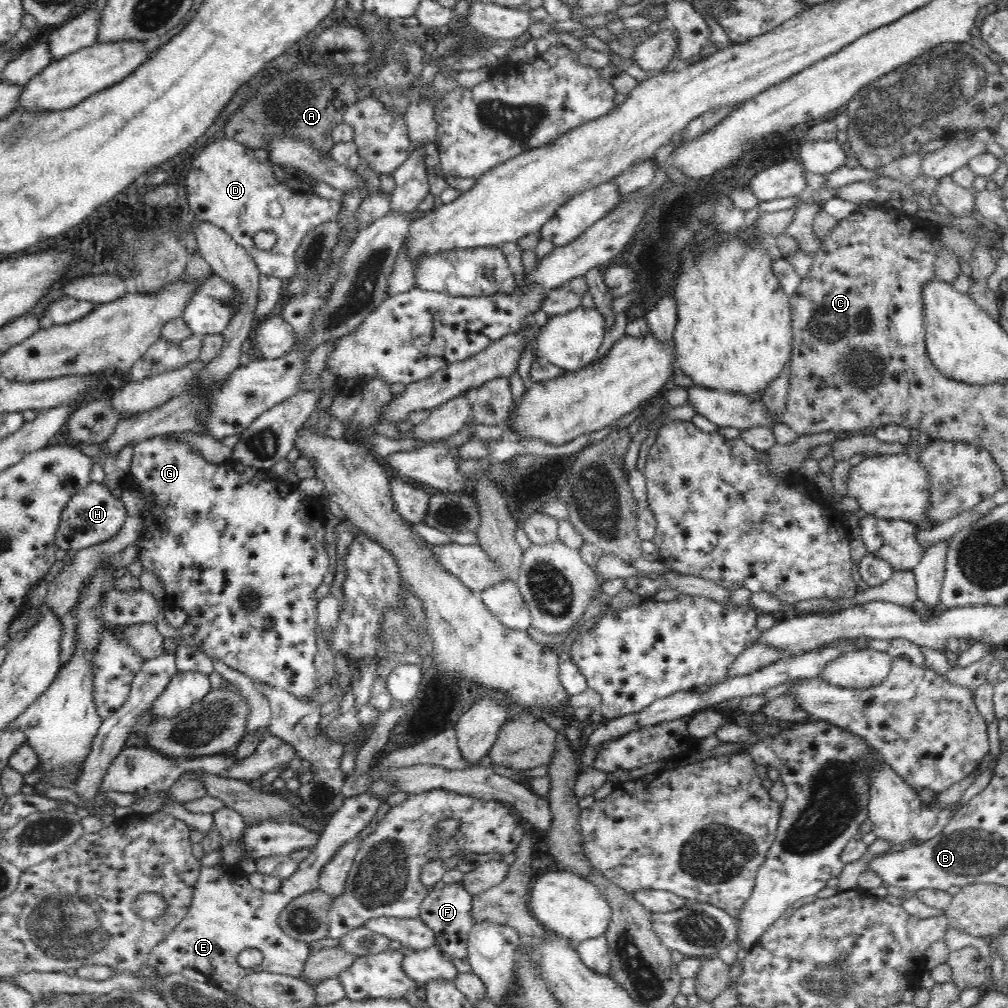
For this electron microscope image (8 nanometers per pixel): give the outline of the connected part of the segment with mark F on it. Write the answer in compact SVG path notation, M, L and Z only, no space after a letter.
M463 882L446 885L442 890L430 889L422 904L419 918L434 931L437 944L448 957L463 959L467 956L467 942L474 921L472 919L473 897L464 888Z

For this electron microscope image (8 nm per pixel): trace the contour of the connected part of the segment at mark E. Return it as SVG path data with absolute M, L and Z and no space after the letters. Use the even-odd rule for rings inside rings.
M370 791L345 799L342 808L334 812L331 822L321 832L318 844L310 849L308 858L299 864L298 871L289 880L283 881L276 893L262 892L252 887L248 875L238 865L228 868L202 866L188 915L158 946L152 948L143 969L156 970L160 974L176 974L193 968L206 975L208 983L228 993L237 992L242 980L254 972L302 977L305 962L312 952L311 947L309 943L288 936L280 928L278 918L292 900L319 888L322 868L332 860L342 844L360 836L382 803L382 799ZM246 948L256 948L263 954L259 966L242 968L238 964L236 958Z

